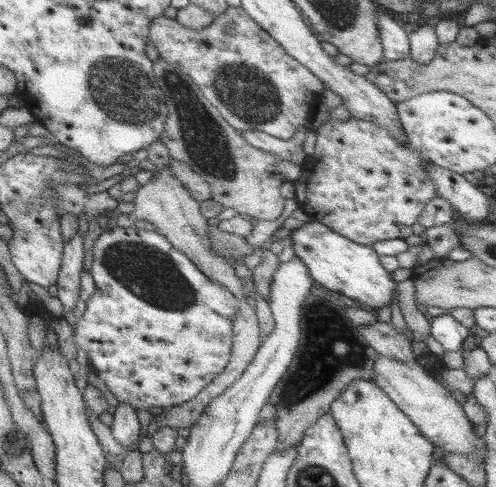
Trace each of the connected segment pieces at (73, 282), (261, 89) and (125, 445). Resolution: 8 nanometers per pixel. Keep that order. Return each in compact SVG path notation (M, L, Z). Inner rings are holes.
M76 234L65 242L61 270L58 274L58 300L62 302L64 314L74 309L79 298L84 260L84 235Z
M228 7L210 26L200 30L186 28L176 19L159 16L149 28L149 42L158 50L159 58L168 64L181 68L219 110L222 118L238 133L264 132L269 136L289 140L308 122L313 97L319 97L324 90L323 82L294 60L270 34L264 32L242 7Z
M119 402L113 417L111 435L114 436L115 441L121 444L121 447L127 452L138 450L133 446L133 444L139 444L139 440L141 440L140 422L136 416L135 409L129 404Z

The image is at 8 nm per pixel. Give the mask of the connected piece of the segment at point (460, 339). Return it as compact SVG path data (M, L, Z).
M450 313L431 318L431 337L442 344L444 350L462 350L469 328L460 324Z

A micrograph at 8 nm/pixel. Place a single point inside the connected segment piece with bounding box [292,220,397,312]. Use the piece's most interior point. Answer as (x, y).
(334, 262)

